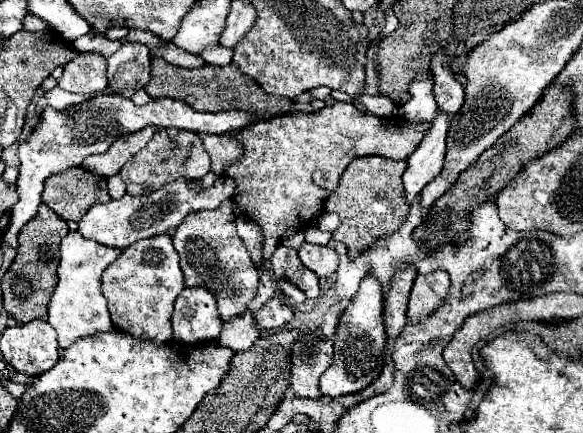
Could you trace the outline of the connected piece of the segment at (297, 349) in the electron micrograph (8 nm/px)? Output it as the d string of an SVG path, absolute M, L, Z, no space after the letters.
M306 331L292 345L292 373L290 373L292 393L296 397L318 399L322 395L318 389L318 379L332 365L332 357L334 343L320 333Z

